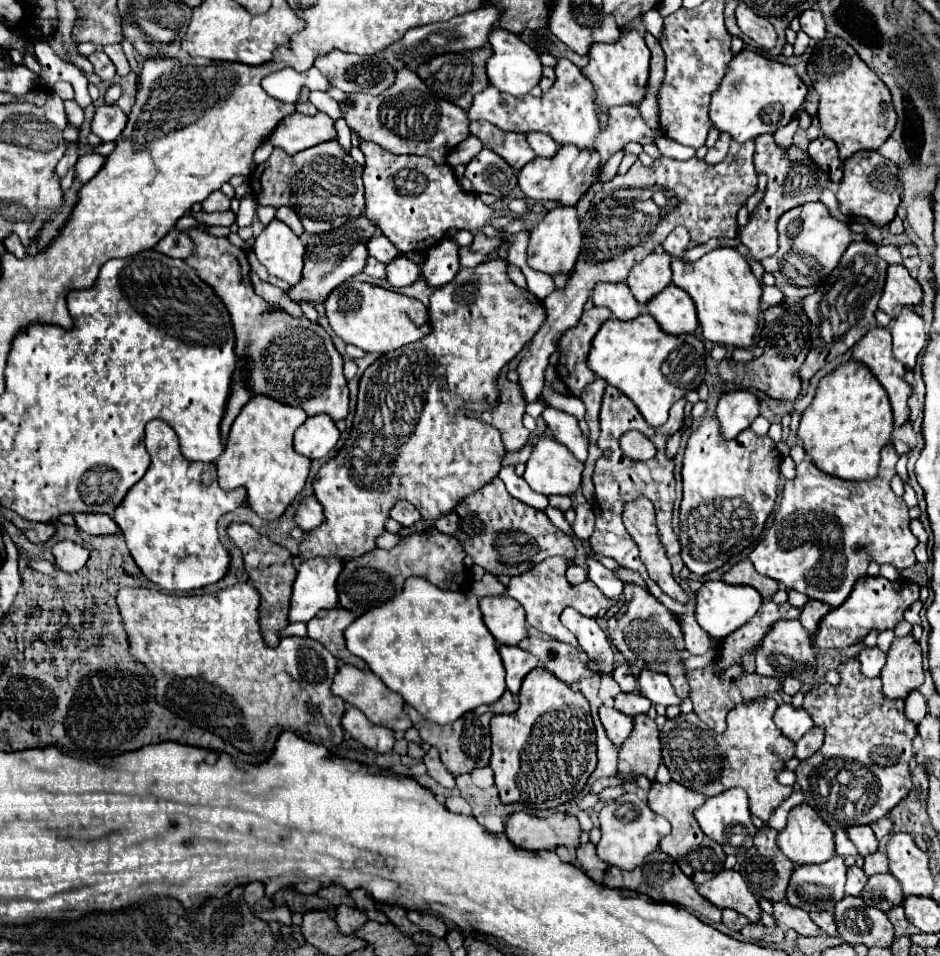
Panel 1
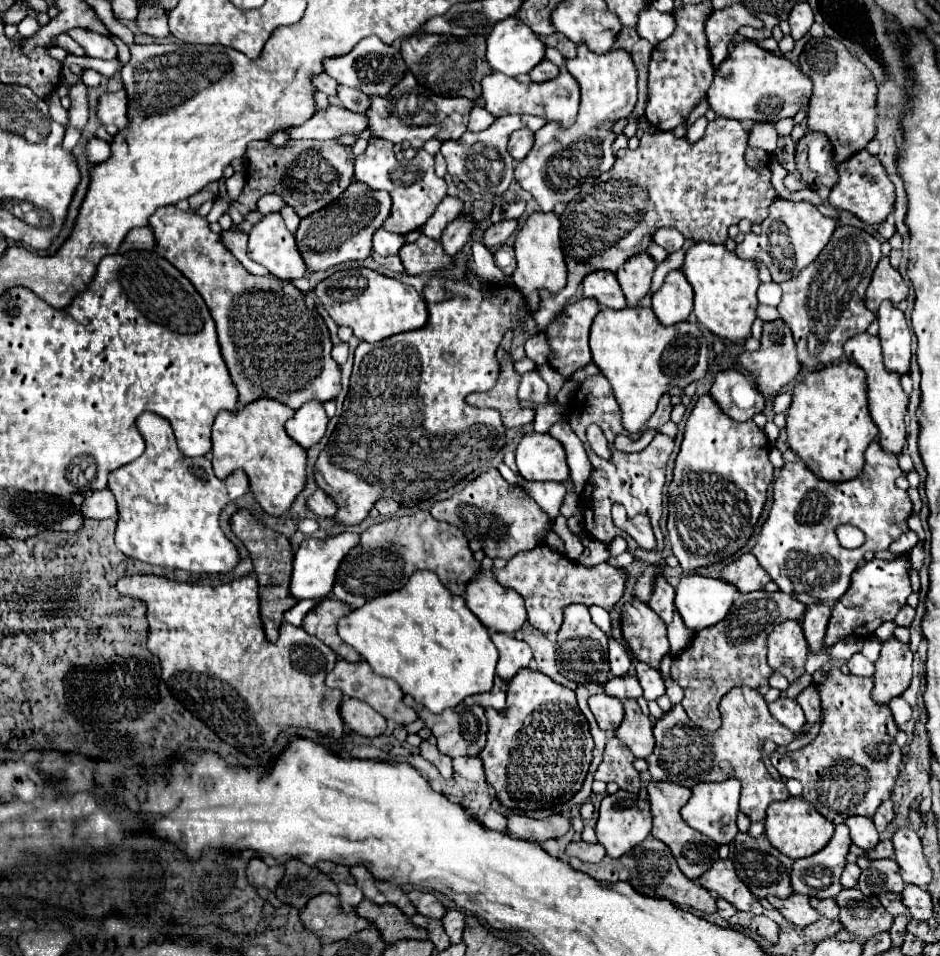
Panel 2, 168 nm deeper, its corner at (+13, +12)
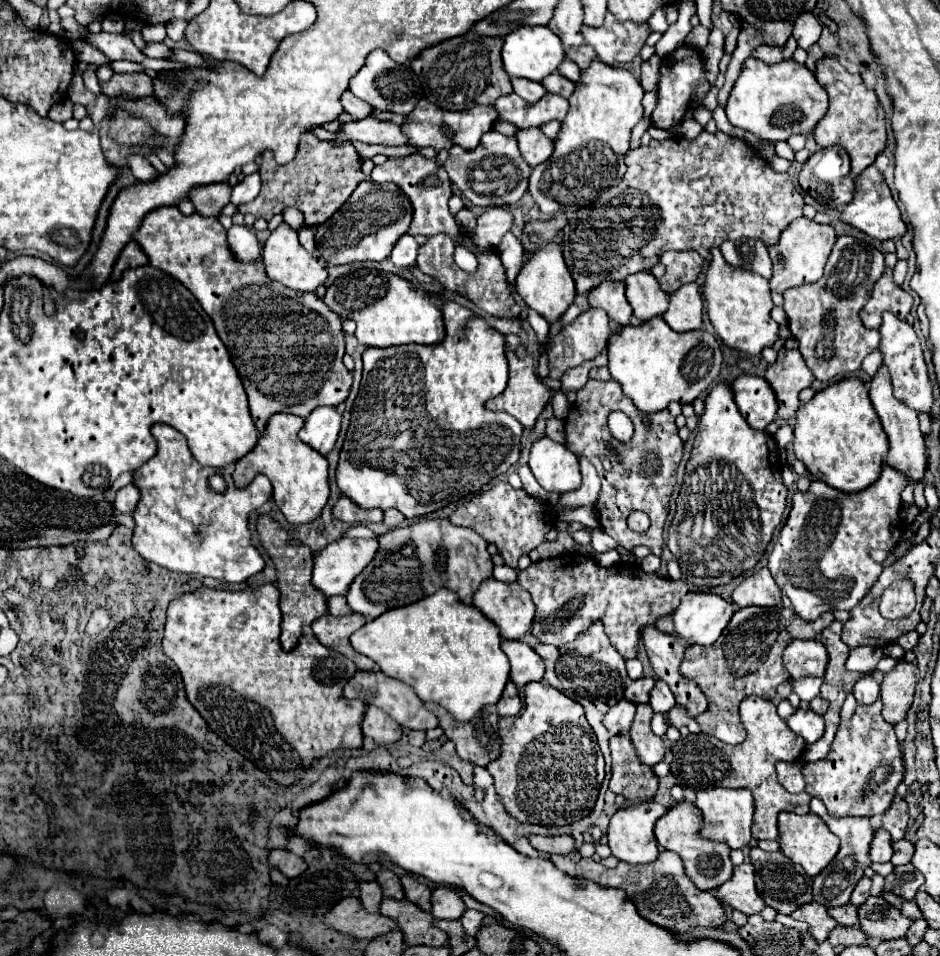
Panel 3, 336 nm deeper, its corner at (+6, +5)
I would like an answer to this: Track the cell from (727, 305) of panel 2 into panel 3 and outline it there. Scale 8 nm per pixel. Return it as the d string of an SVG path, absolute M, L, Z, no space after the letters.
M712 248L712 262L706 272L704 296L708 302L708 318L726 346L748 356L756 356L778 340L778 324L770 318L774 304L770 300L768 280L756 272L730 266L724 260L720 248Z

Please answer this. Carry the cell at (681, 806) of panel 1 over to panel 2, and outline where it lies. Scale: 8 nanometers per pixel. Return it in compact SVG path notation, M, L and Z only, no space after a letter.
M651 781L651 783L647 783L647 797L649 797L649 803L651 803L651 813L653 813L651 835L655 839L663 841L671 849L671 853L673 853L679 869L683 871L683 875L695 881L701 873L705 873L705 869L709 869L709 865L713 865L719 859L719 855L717 855L717 843L711 841L709 837L705 837L703 833L691 829L679 813L681 807L689 801L691 791L687 787L677 785L677 783Z

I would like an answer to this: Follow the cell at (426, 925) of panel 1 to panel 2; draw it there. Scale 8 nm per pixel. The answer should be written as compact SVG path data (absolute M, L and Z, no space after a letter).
M409 891L407 895L409 895L411 903L415 905L417 913L431 917L431 919L441 919L445 915L445 907L433 895L421 893L421 891Z

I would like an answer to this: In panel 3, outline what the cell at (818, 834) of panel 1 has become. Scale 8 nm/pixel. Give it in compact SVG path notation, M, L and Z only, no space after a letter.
M780 812L780 848L782 852L796 864L800 864L810 876L818 876L826 864L838 854L838 844L840 840L828 830L828 826L824 824L824 820L816 814L808 814L808 816L796 816L794 812Z

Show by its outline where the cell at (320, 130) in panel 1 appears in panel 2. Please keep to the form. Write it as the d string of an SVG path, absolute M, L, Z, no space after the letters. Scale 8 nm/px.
M329 105L327 109L317 109L309 121L299 127L289 127L285 133L291 139L337 139L345 133L359 133L367 127L365 115L353 113L343 107Z

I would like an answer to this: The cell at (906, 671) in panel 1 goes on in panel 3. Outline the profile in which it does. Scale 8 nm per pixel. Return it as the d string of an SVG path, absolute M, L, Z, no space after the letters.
M900 662L894 670L884 674L882 680L882 716L890 724L898 724L900 720L906 718L906 712L912 704L914 688L918 684L918 668L916 664Z

